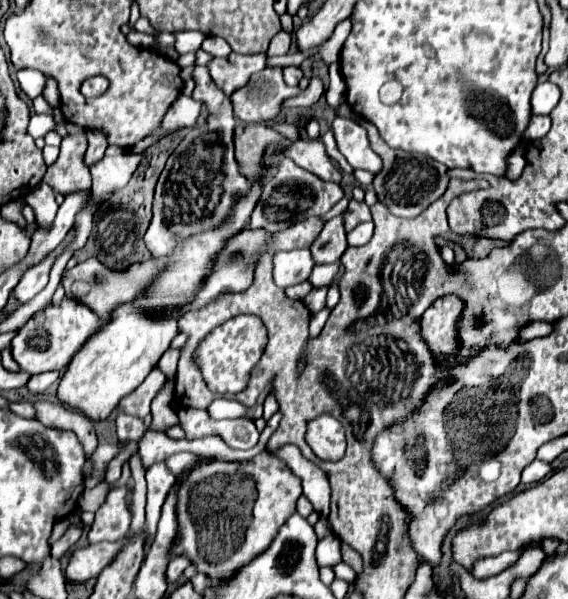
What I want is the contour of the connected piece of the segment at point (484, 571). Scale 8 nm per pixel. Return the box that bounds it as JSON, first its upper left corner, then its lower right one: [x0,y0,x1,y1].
[471,550,520,579]

